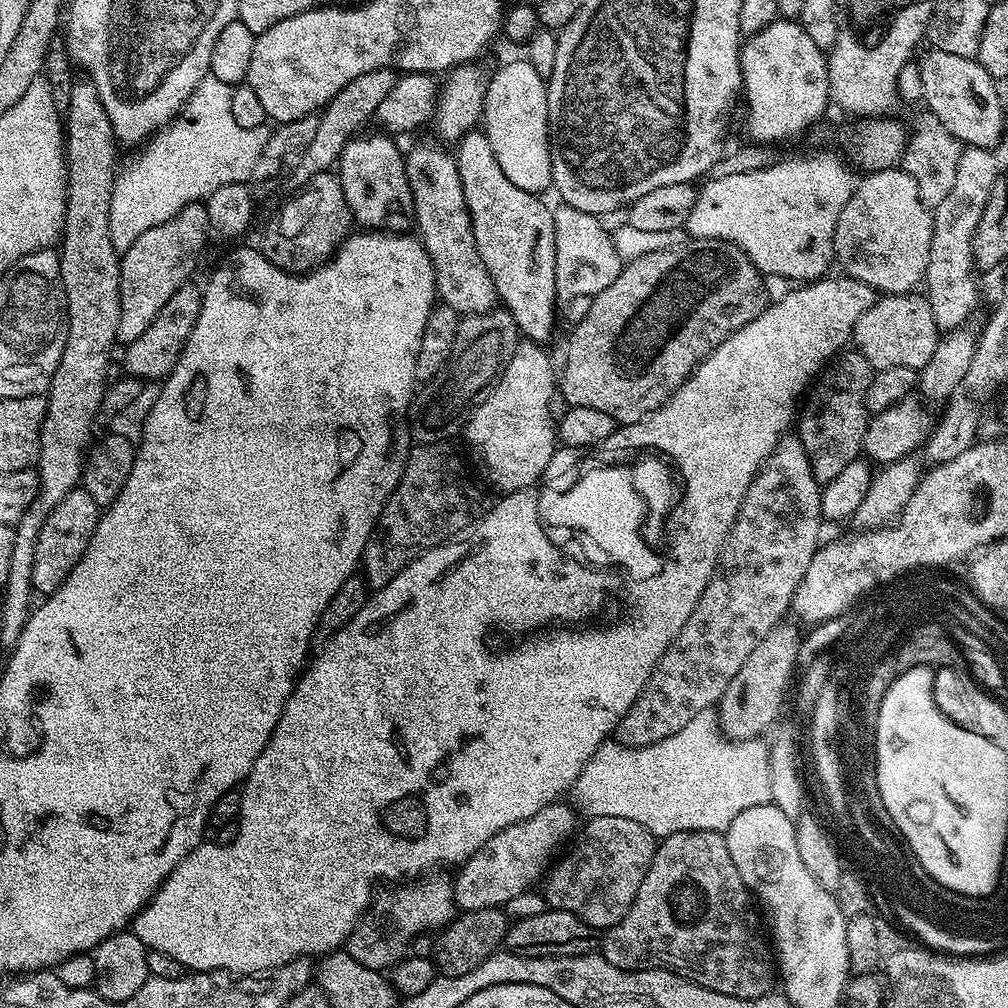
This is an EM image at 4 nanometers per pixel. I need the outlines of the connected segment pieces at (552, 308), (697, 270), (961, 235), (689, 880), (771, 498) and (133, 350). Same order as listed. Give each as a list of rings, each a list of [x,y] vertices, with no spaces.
[[[473,130],[459,140],[455,145],[454,155],[456,158],[456,165],[458,166],[458,178],[462,178],[462,190],[466,194],[466,206],[468,213],[472,219],[472,229],[474,230],[474,242],[478,246],[478,254],[482,258],[482,262],[486,262],[486,270],[490,270],[490,278],[496,287],[496,294],[499,303],[508,309],[509,314],[514,318],[519,335],[526,340],[534,340],[537,342],[548,342],[553,339],[554,333],[552,331],[556,328],[556,308],[558,308],[558,301],[555,294],[555,234],[554,234],[554,218],[552,217],[553,209],[543,204],[538,197],[532,192],[527,192],[524,188],[519,188],[515,184],[513,177],[505,172],[500,165],[500,160],[494,158],[494,150],[492,149],[492,141],[487,131]]]
[[[693,240],[674,249],[655,250],[652,254],[645,254],[637,260],[629,260],[623,265],[621,273],[614,282],[601,293],[592,297],[590,311],[586,318],[578,322],[571,329],[572,334],[567,337],[570,344],[570,358],[566,368],[558,376],[558,392],[564,395],[564,404],[568,406],[590,406],[594,410],[603,410],[616,420],[617,425],[637,424],[639,420],[659,410],[671,396],[680,389],[680,385],[692,375],[692,369],[712,351],[717,348],[731,332],[736,332],[746,326],[751,320],[756,320],[766,307],[764,300],[765,277],[750,262],[750,258],[737,244],[728,244],[725,240]]]
[[[965,147],[958,158],[954,187],[932,212],[934,238],[930,238],[930,262],[926,266],[923,283],[926,288],[928,284],[926,295],[930,310],[934,310],[934,322],[941,333],[965,327],[980,300],[980,292],[976,289],[978,269],[972,257],[972,243],[974,230],[978,230],[978,218],[982,218],[986,198],[990,198],[990,186],[994,186],[998,175],[992,155],[987,148]]]
[[[684,832],[666,836],[657,843],[656,853],[650,862],[650,870],[646,870],[646,878],[642,878],[636,896],[632,899],[632,904],[626,910],[626,914],[618,923],[613,924],[603,933],[602,954],[606,958],[606,962],[610,962],[610,966],[614,966],[618,970],[641,972],[651,968],[666,968],[669,972],[676,972],[679,976],[685,976],[687,980],[694,981],[698,986],[706,986],[706,990],[714,990],[718,994],[726,994],[730,998],[742,998],[743,1000],[762,998],[763,995],[773,991],[778,980],[778,968],[774,963],[774,952],[769,941],[766,936],[766,941],[764,941],[764,936],[760,933],[760,924],[756,921],[756,912],[752,909],[752,904],[754,905],[754,897],[742,882],[742,874],[738,874],[738,866],[734,866],[734,858],[730,858],[730,850],[721,833]]]
[[[799,435],[781,436],[775,450],[768,455],[746,494],[740,499],[740,509],[736,511],[736,520],[720,550],[716,569],[709,584],[702,590],[686,626],[682,626],[682,630],[673,638],[666,654],[662,654],[656,663],[656,669],[652,671],[646,686],[628,713],[620,719],[620,727],[614,733],[619,743],[641,748],[662,742],[662,738],[678,734],[678,730],[682,730],[682,726],[686,726],[694,714],[702,714],[719,705],[726,686],[730,686],[730,678],[738,674],[738,669],[746,663],[746,658],[750,658],[754,646],[758,646],[758,642],[770,634],[772,627],[789,615],[794,594],[810,566],[810,558],[814,558],[822,540],[821,489],[810,470],[810,458],[806,458]]]
[[[189,282],[178,286],[174,294],[170,294],[170,299],[166,301],[166,306],[158,310],[158,318],[146,326],[145,332],[134,338],[123,349],[122,357],[123,371],[129,376],[135,376],[141,382],[160,382],[174,370],[194,326],[198,322],[198,314],[202,314],[202,298],[204,293],[201,285]]]

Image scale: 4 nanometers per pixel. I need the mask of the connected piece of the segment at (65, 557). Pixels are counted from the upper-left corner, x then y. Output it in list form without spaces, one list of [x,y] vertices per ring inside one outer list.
[[[77,486],[62,498],[62,502],[55,506],[50,516],[46,518],[41,533],[38,534],[37,544],[34,546],[32,576],[33,589],[41,597],[50,596],[54,590],[62,586],[62,582],[66,582],[66,574],[74,570],[86,546],[90,546],[90,538],[94,538],[94,530],[100,521],[101,511],[94,498],[86,494],[83,486]]]

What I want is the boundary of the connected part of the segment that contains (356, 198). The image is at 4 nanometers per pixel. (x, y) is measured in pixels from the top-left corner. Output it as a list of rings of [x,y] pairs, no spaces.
[[[364,135],[353,136],[338,161],[338,179],[346,194],[346,206],[350,206],[353,221],[361,229],[407,233],[413,227],[416,211],[404,169],[405,153],[402,148],[400,152],[391,135]]]

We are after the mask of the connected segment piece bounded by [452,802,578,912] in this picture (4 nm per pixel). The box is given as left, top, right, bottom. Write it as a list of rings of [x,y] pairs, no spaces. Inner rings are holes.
[[[557,802],[543,807],[534,817],[499,831],[471,858],[465,860],[452,880],[452,893],[457,909],[473,912],[478,909],[503,907],[518,894],[529,891],[535,885],[533,883],[547,873],[555,858],[575,835],[578,826],[575,811],[571,805],[565,804]]]

